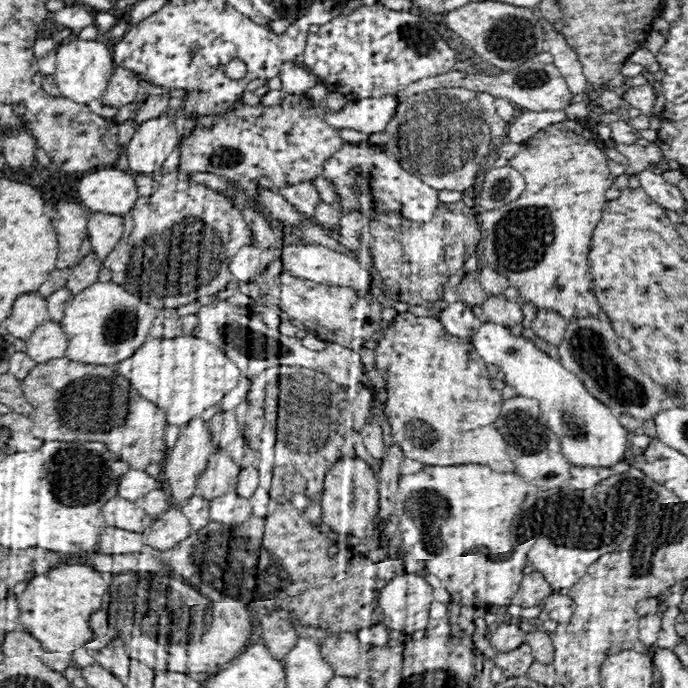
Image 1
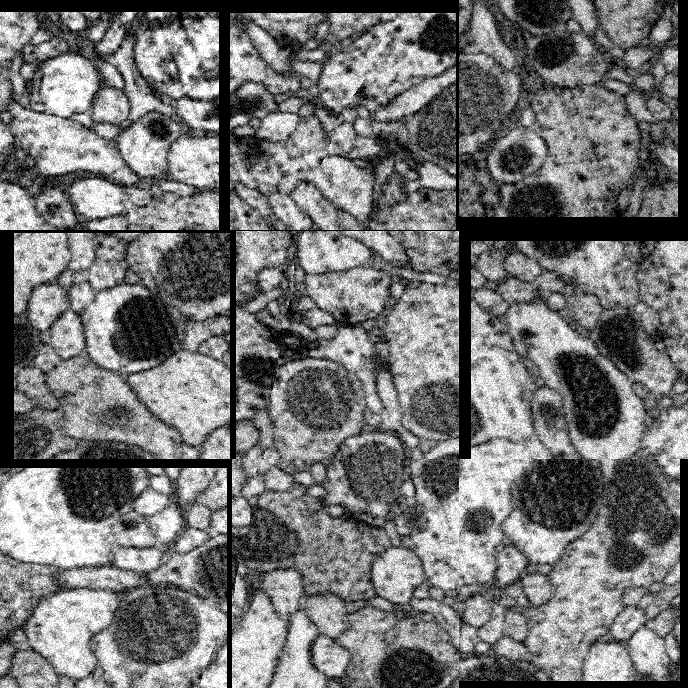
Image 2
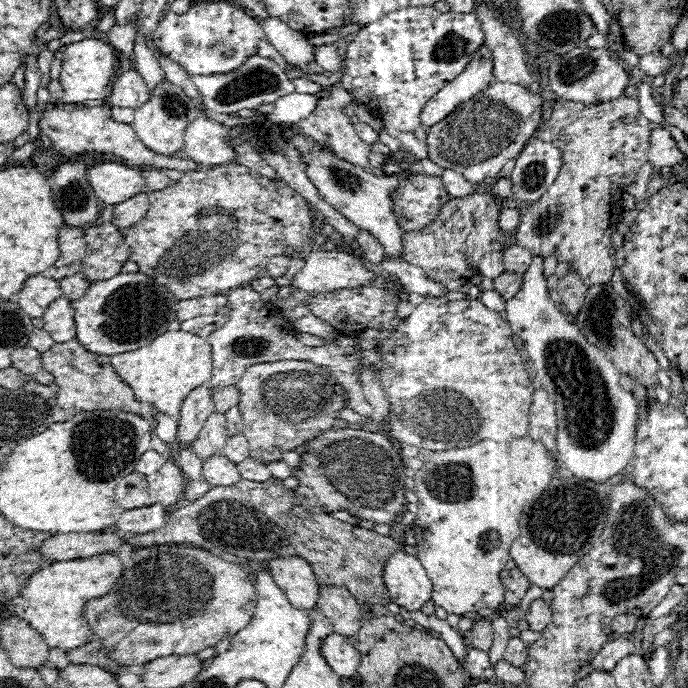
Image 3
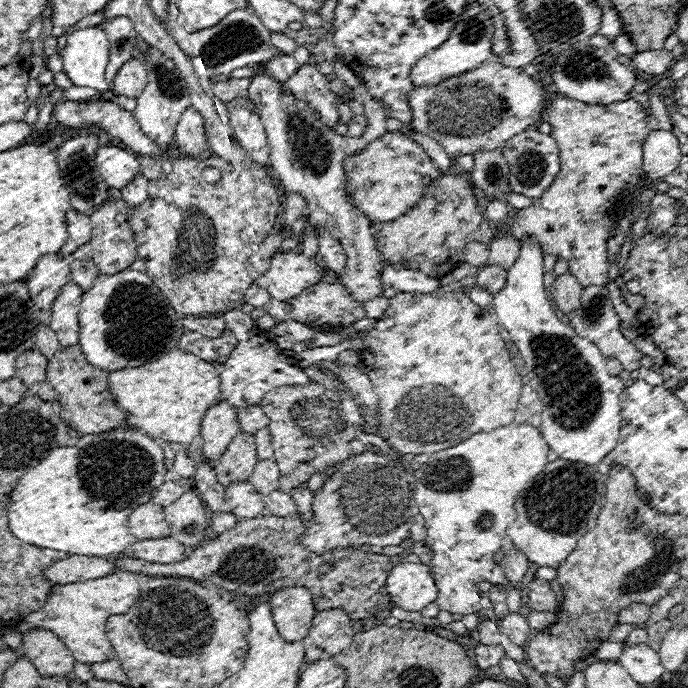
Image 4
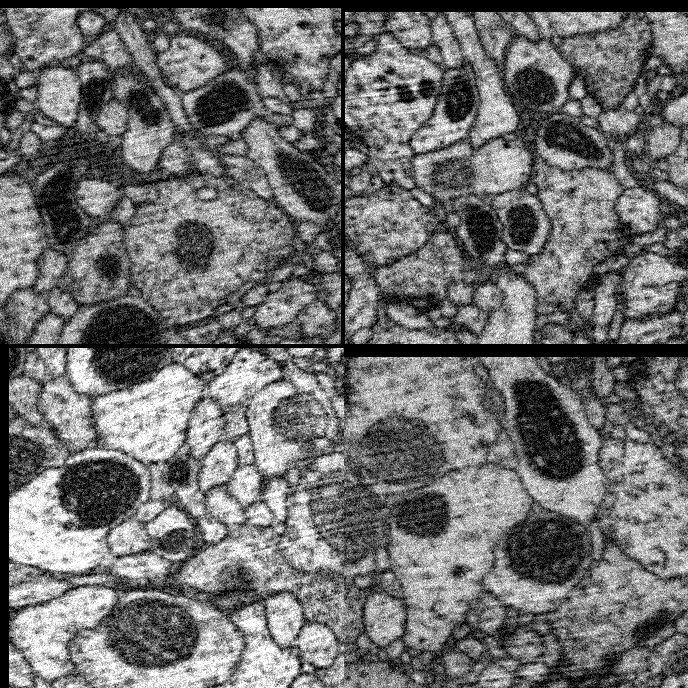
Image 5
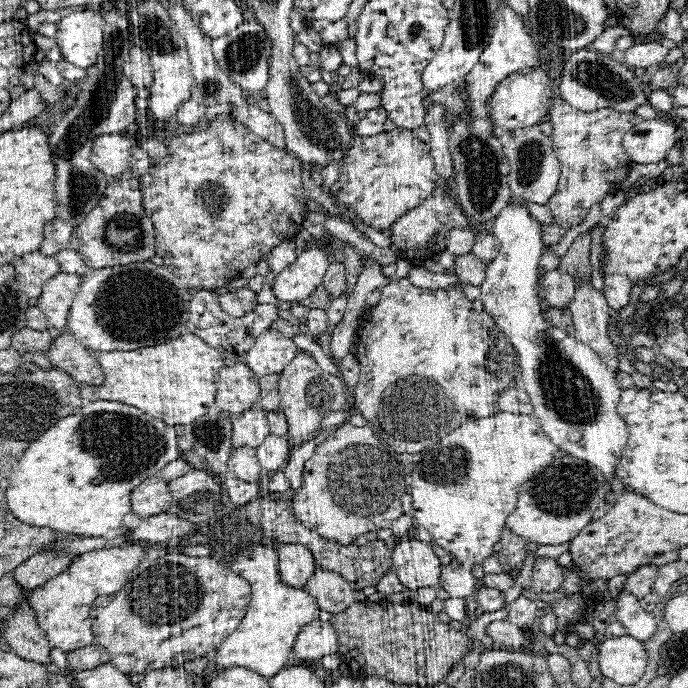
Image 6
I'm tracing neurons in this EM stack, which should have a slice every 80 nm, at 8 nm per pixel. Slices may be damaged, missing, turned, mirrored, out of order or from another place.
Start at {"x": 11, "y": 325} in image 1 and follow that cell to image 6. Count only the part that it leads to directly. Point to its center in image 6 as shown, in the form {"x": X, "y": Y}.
{"x": 34, "y": 270}

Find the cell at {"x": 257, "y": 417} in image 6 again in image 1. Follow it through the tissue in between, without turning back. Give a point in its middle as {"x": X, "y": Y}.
{"x": 220, "y": 476}

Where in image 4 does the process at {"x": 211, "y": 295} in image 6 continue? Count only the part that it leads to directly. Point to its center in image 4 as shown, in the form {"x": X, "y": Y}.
{"x": 215, "y": 351}

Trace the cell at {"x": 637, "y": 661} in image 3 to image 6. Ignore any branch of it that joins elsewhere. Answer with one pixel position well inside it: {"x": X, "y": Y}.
{"x": 630, "y": 613}

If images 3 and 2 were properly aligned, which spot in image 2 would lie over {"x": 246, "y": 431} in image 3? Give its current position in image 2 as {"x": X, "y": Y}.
{"x": 280, "y": 436}

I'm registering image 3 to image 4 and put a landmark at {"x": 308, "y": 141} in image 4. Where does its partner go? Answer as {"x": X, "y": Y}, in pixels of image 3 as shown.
{"x": 340, "y": 169}

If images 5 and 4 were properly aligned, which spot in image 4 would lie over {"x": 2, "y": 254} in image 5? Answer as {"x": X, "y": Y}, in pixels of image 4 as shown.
{"x": 25, "y": 217}

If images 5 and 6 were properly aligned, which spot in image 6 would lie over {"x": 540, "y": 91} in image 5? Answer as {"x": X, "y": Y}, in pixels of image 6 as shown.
{"x": 564, "y": 24}

